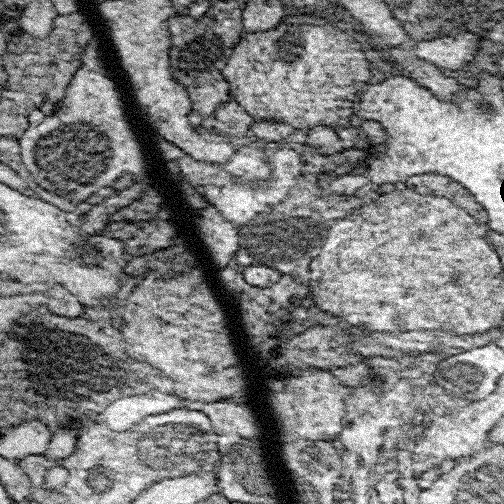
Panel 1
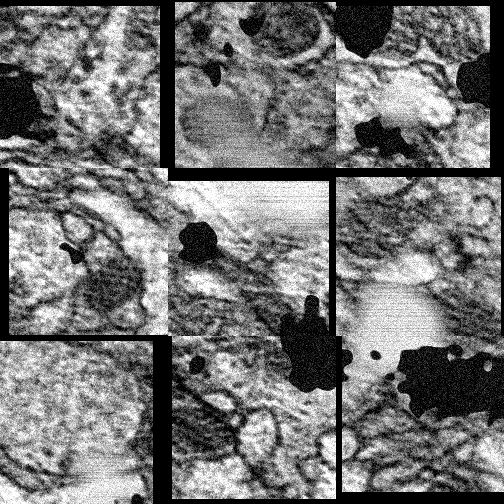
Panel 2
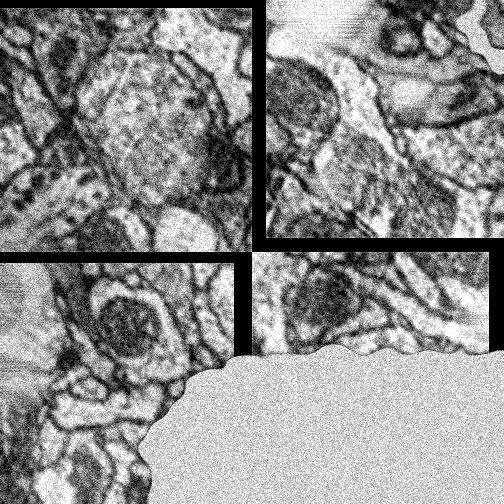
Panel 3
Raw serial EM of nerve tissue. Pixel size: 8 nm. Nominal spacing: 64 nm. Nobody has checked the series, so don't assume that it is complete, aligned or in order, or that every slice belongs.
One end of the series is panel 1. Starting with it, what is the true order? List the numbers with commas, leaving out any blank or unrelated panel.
1, 2, 3

